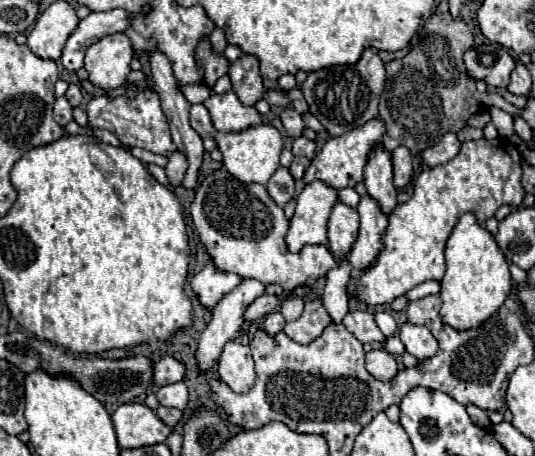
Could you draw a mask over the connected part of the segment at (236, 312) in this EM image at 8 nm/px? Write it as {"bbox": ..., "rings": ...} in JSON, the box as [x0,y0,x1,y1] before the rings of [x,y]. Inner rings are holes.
{"bbox":[196,280,264,372],"rings":[[[242,280],[238,288],[234,288],[228,296],[224,296],[218,306],[212,310],[212,320],[206,326],[206,330],[200,336],[198,348],[196,348],[196,364],[198,364],[198,372],[210,372],[214,368],[214,364],[218,362],[222,348],[226,342],[236,340],[242,332],[242,324],[244,324],[244,310],[258,298],[264,294],[264,284],[258,280]]]}

